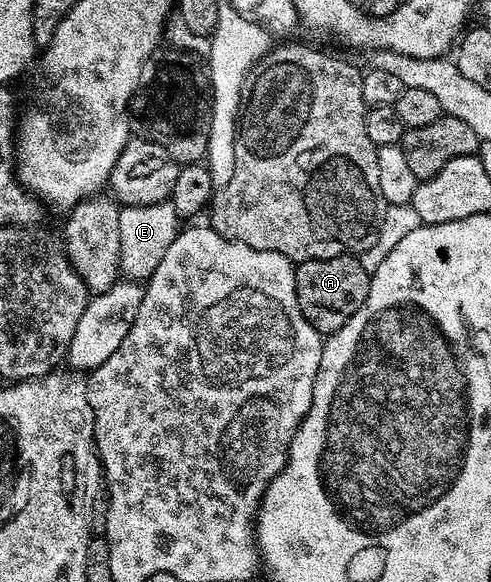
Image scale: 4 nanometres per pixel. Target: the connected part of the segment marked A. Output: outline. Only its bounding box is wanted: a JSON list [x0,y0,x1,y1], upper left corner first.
[294,254,371,336]

